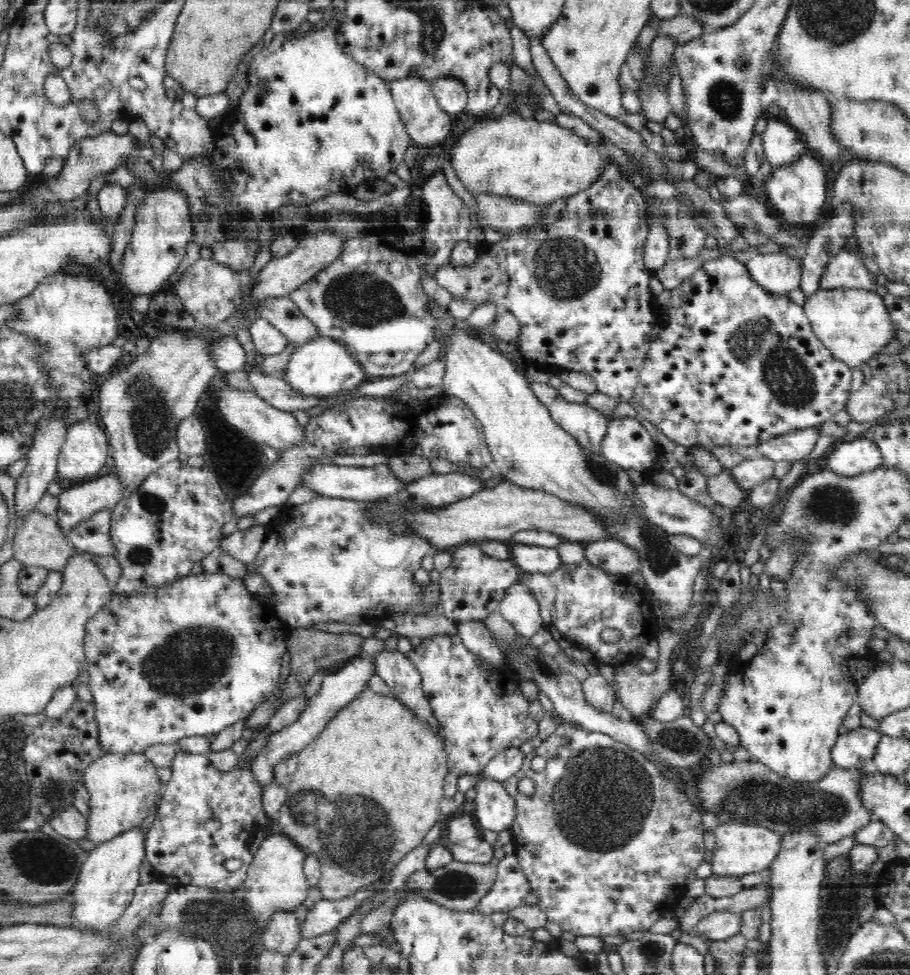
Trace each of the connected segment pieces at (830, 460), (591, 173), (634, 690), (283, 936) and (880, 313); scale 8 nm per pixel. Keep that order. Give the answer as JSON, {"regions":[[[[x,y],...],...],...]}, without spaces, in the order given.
{"regions":[[[[846,438],[827,454],[826,467],[839,476],[854,477],[872,472],[883,463],[882,451],[870,439]]],[[[516,115],[470,120],[464,134],[457,139],[458,142],[448,154],[456,176],[469,192],[514,198],[534,206],[549,206],[558,199],[568,200],[578,192],[590,188],[598,182],[607,165],[599,148],[590,144],[590,140],[584,136],[576,135],[552,122],[536,122]]],[[[659,631],[657,633],[657,640],[659,645],[659,659],[658,667],[652,674],[645,674],[634,663],[632,665],[624,664],[622,666],[615,666],[615,684],[617,685],[618,694],[621,703],[633,714],[638,720],[643,720],[650,715],[656,702],[670,690],[670,676],[671,676],[671,654],[674,648],[681,641],[680,634],[672,631]]],[[[280,912],[268,922],[268,928],[263,934],[262,948],[268,951],[280,951],[288,956],[298,946],[298,918],[290,913]]],[[[818,289],[813,296],[804,301],[803,309],[810,321],[818,340],[830,350],[835,360],[855,369],[880,354],[880,348],[886,346],[894,336],[894,327],[888,314],[883,296],[862,289]]]]}

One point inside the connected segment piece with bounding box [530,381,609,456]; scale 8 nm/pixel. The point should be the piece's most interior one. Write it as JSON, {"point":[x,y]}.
{"point":[587,427]}

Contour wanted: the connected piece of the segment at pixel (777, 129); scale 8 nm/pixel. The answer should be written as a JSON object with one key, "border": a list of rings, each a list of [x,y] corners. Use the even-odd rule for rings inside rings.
{"border":[[[778,118],[768,120],[768,126],[766,126],[766,130],[761,136],[765,159],[768,160],[773,168],[782,168],[786,164],[796,162],[807,148],[801,143],[801,136],[798,135],[798,132],[792,130],[790,126],[787,126]]]}

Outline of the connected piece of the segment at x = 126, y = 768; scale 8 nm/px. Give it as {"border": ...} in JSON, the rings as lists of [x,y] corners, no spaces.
{"border":[[[106,753],[90,763],[85,770],[84,788],[89,794],[88,840],[101,843],[116,836],[122,836],[134,828],[138,828],[152,812],[154,802],[163,797],[157,766],[146,759],[142,753],[119,754]]]}

